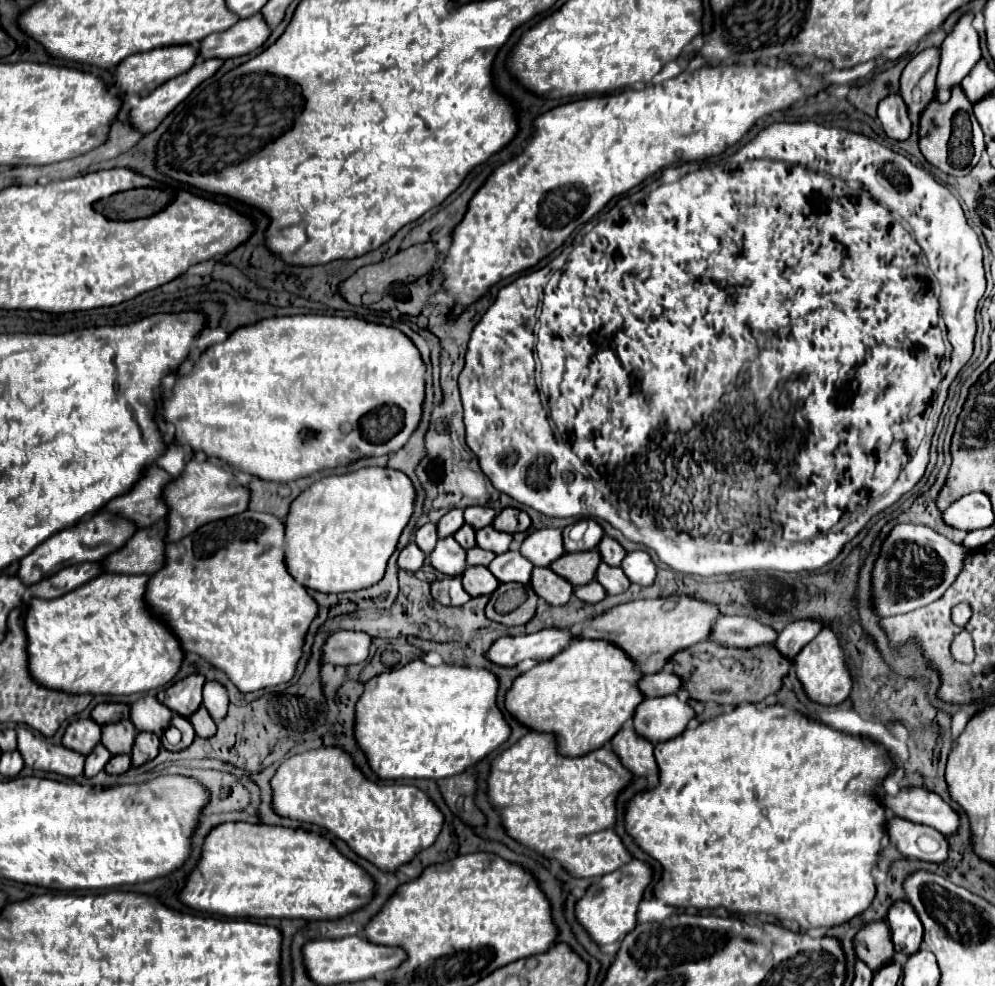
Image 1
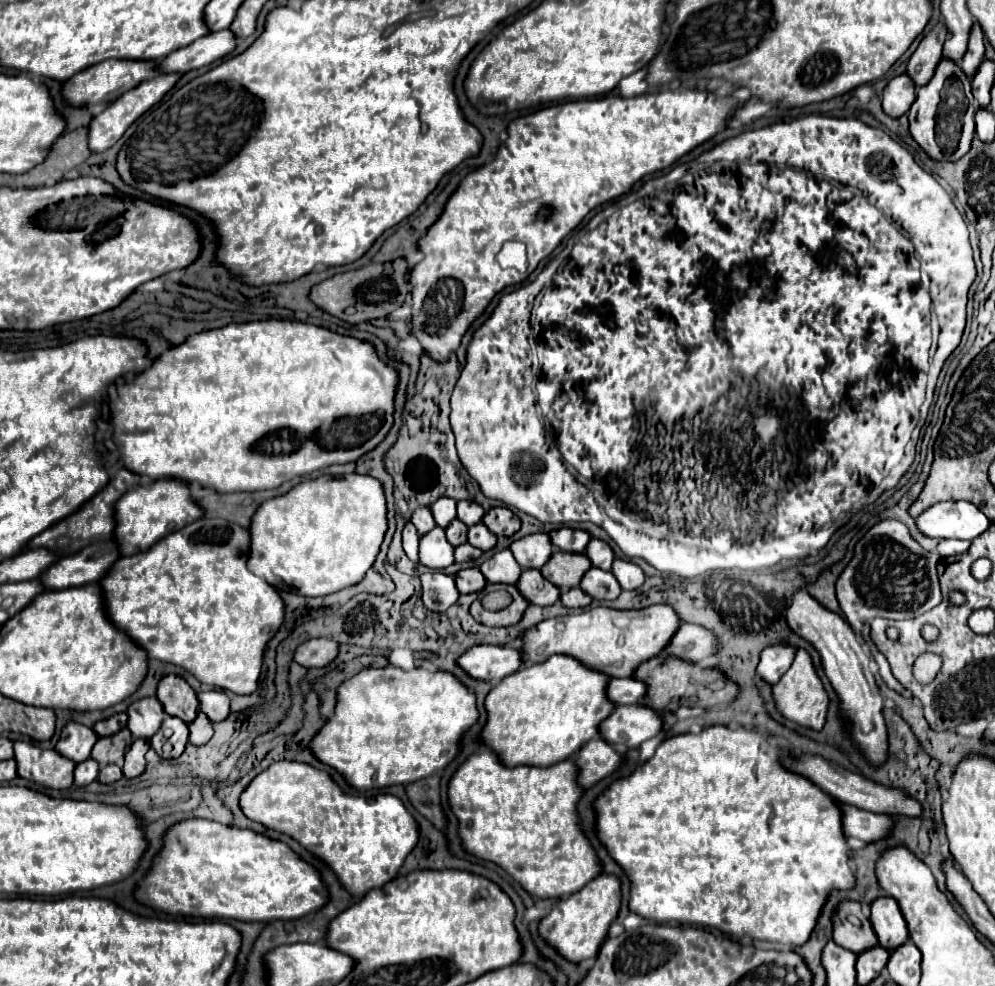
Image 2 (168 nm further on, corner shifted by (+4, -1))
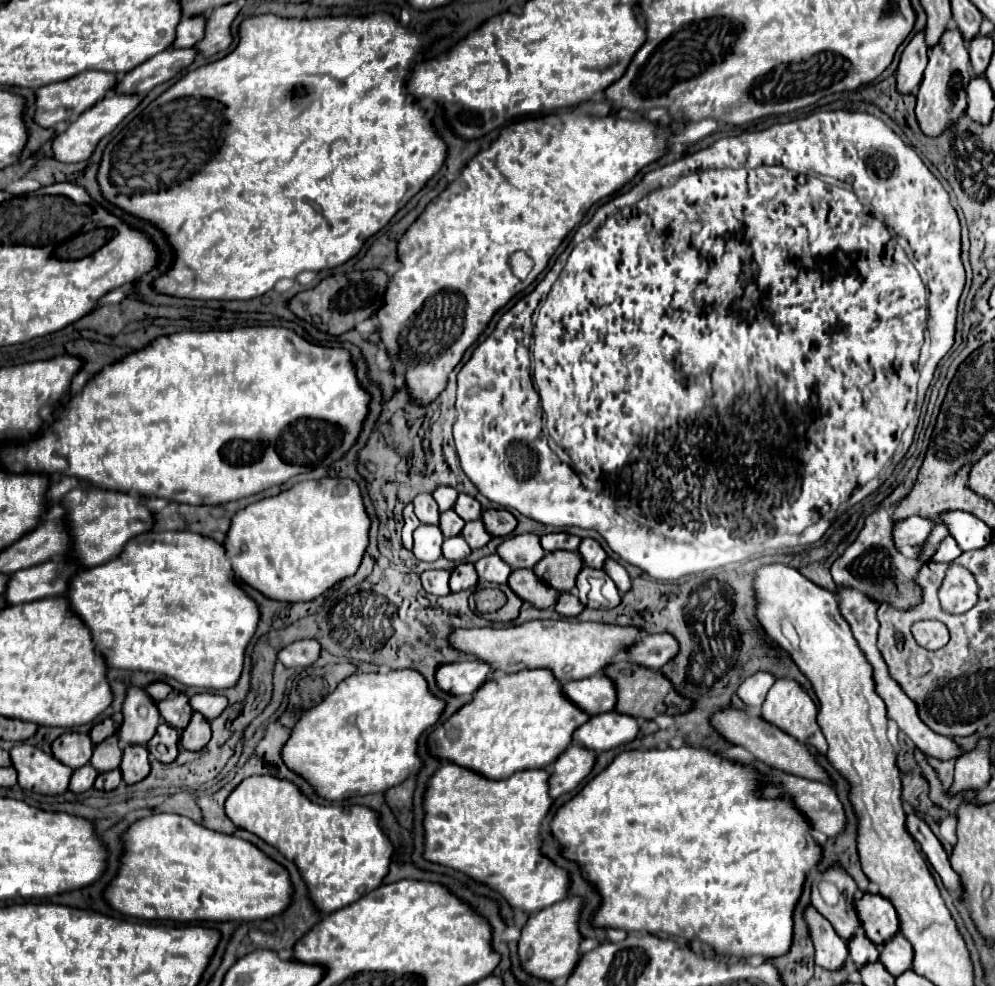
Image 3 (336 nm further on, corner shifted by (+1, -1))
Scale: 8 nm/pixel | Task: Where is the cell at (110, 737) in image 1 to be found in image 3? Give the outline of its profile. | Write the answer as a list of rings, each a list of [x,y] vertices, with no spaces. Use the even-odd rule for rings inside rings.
[[[112,734],[112,736],[108,736],[108,740],[94,746],[94,756],[92,756],[90,764],[98,772],[108,772],[108,770],[114,770],[120,766],[120,758],[122,758],[122,750],[118,746],[118,736]]]

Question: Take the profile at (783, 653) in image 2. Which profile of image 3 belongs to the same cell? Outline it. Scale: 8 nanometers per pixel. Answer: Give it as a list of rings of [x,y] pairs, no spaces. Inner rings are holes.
[[[756,672],[754,676],[746,678],[740,688],[736,690],[736,696],[750,708],[750,710],[760,710],[766,692],[770,690],[770,686],[774,684],[774,676],[766,674],[766,672]]]

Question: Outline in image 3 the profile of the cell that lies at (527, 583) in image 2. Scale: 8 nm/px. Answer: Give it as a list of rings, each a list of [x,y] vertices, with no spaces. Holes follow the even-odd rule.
[[[514,570],[508,578],[508,586],[522,600],[530,602],[536,608],[550,608],[558,600],[558,592],[536,578],[532,570]]]

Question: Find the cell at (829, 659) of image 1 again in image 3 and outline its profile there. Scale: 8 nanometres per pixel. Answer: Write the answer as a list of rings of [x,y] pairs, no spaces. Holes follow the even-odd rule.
[[[778,680],[778,682],[770,688],[770,692],[768,692],[768,696],[766,696],[766,700],[764,700],[760,712],[762,712],[760,716],[762,716],[766,722],[778,726],[780,730],[784,730],[786,734],[790,734],[792,738],[796,738],[796,740],[802,742],[802,744],[814,746],[822,756],[826,754],[828,744],[826,744],[824,734],[822,734],[820,726],[818,726],[818,722],[816,722],[818,708],[816,708],[816,704],[812,702],[812,698],[804,692],[804,688],[802,688],[800,684],[796,684],[794,680]]]

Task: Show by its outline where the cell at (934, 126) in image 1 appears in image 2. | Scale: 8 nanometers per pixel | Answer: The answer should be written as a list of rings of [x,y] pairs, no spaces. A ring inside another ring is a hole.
[[[941,60],[941,64],[935,70],[935,76],[931,78],[931,82],[925,88],[917,88],[917,98],[909,110],[909,126],[911,126],[911,136],[913,140],[927,152],[929,158],[933,160],[945,160],[945,154],[937,142],[937,114],[939,114],[939,104],[941,104],[941,92],[945,88],[945,84],[955,78],[965,96],[971,98],[971,86],[967,76],[963,74],[961,66],[949,62],[949,60]]]

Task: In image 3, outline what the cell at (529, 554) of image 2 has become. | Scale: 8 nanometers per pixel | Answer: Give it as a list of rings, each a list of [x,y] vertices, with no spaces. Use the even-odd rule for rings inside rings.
[[[518,534],[506,538],[496,548],[496,554],[514,570],[534,568],[534,564],[544,558],[544,548],[540,546],[540,538],[536,534]]]

